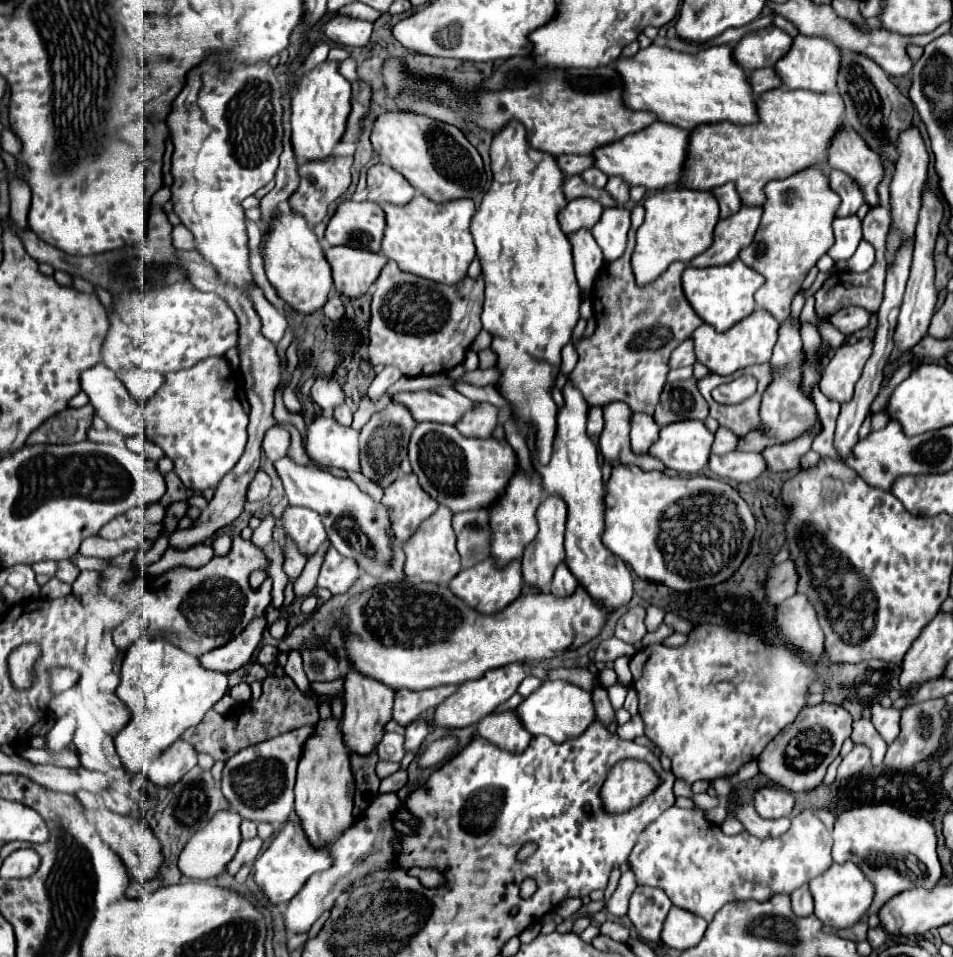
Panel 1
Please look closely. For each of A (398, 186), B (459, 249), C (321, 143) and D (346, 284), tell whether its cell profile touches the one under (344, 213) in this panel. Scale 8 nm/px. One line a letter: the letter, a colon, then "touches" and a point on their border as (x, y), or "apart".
A: touches (373, 201)
B: touches (384, 229)
C: apart
D: touches (354, 248)

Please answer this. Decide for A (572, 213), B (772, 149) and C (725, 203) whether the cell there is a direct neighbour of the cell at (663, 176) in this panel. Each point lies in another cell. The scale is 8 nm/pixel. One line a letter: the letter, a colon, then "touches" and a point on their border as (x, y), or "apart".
A: apart
B: touches (685, 158)
C: apart

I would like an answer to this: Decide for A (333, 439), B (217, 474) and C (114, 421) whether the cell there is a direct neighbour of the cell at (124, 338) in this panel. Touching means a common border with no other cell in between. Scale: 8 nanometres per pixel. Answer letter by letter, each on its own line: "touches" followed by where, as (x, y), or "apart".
A: apart
B: touches (195, 364)
C: touches (109, 368)

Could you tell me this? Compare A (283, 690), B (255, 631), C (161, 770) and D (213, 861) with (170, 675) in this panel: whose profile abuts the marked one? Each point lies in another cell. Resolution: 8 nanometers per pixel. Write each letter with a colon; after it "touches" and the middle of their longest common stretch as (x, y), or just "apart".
A: touches (194, 726)
B: touches (209, 669)
C: touches (160, 753)
D: apart

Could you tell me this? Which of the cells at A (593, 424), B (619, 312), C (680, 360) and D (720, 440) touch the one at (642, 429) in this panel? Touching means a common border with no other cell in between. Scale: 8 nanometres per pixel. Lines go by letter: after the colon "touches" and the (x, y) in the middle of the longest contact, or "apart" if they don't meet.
A: apart
B: touches (643, 412)
C: apart
D: apart

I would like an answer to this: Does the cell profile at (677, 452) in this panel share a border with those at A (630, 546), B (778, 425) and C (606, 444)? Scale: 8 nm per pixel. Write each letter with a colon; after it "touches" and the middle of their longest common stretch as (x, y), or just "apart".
A: touches (682, 474)
B: apart
C: touches (658, 460)

